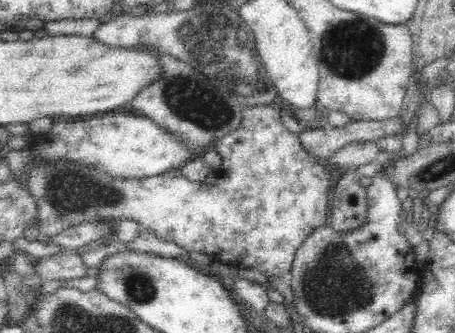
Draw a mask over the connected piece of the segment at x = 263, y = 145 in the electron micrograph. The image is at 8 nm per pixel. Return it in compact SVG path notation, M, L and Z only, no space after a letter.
M269 106L244 108L240 128L213 145L223 159L222 166L215 171L217 181L214 183L186 179L180 168L146 179L126 181L112 179L93 167L84 167L79 163L62 162L34 167L29 184L39 206L40 232L37 240L48 245L60 231L71 225L130 217L150 228L160 239L176 243L182 251L197 251L209 255L212 260L228 262L238 268L256 269L268 279L288 277L298 247L314 231L329 225L332 185L328 170L305 150L298 136L282 125L280 117L281 113Z

